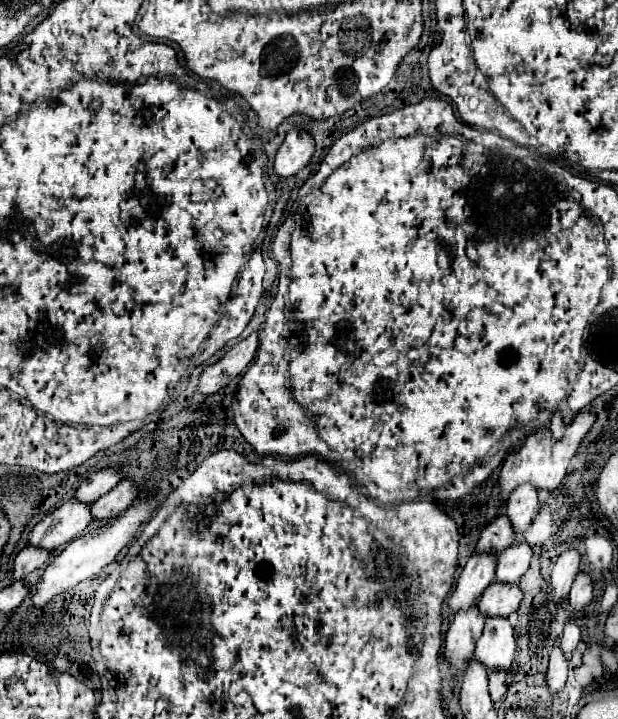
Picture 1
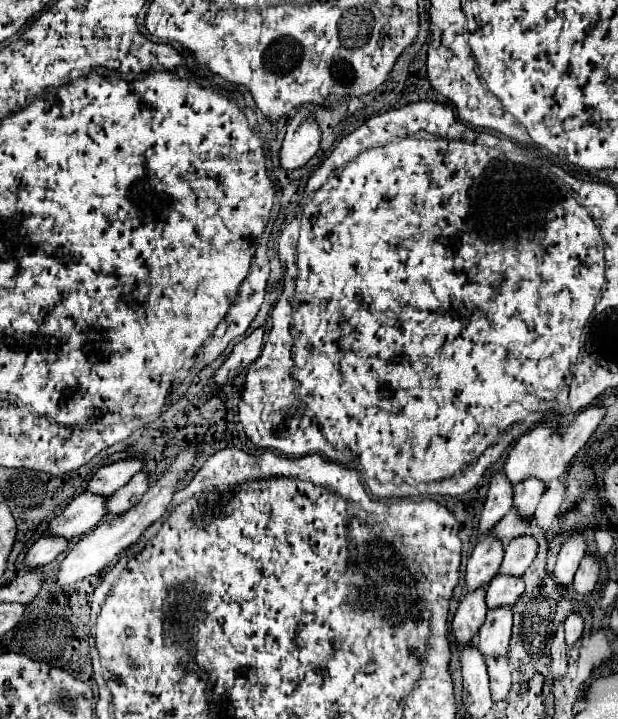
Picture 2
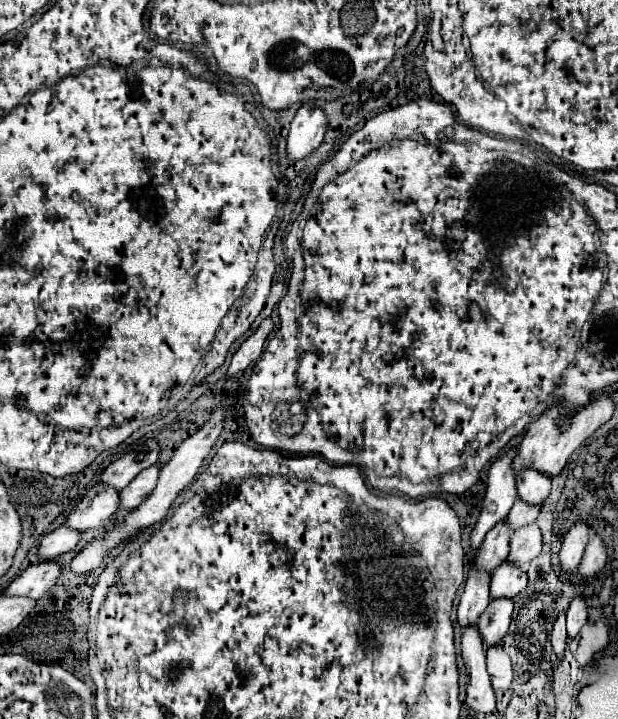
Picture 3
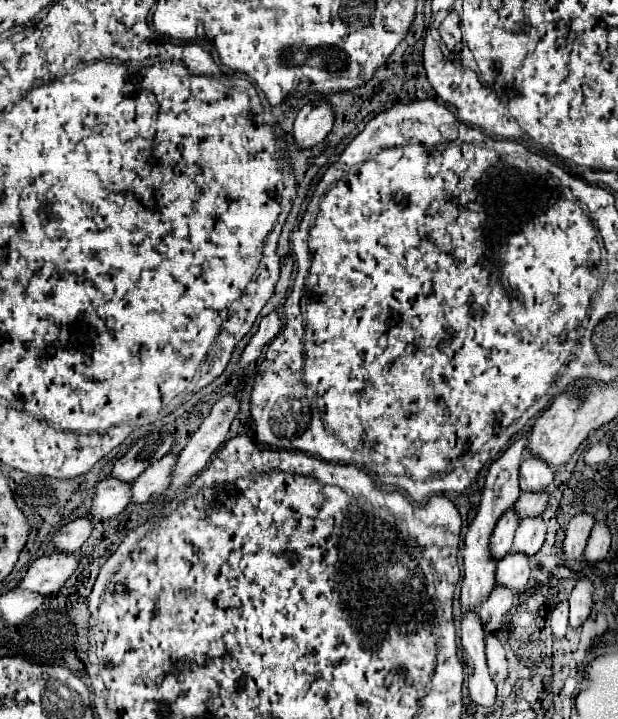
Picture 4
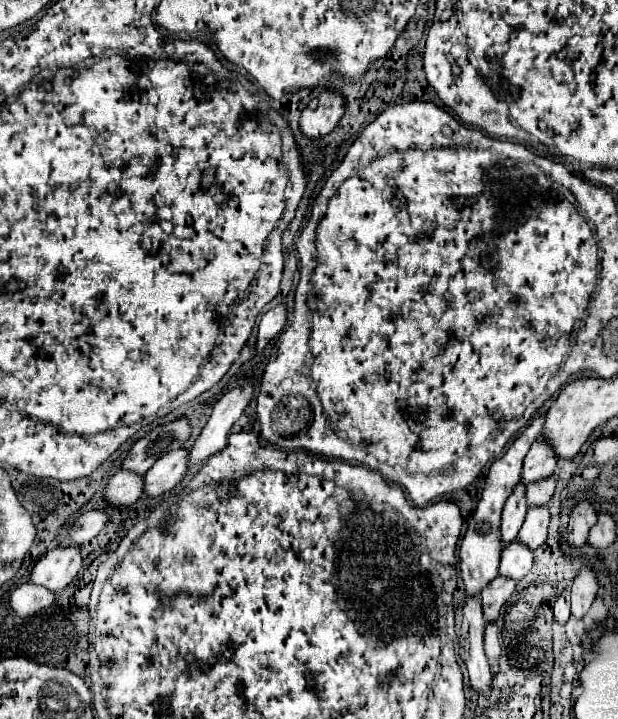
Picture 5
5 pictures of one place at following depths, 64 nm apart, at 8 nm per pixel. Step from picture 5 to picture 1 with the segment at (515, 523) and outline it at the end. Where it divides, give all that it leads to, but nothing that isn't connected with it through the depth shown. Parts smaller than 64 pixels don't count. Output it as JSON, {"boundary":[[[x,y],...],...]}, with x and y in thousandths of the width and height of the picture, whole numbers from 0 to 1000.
{"boundary":[[[770,768],[761,773],[761,779],[744,796],[741,815],[728,829],[731,854],[764,843],[780,829],[783,818],[799,807],[803,782],[806,782],[803,768]]]}

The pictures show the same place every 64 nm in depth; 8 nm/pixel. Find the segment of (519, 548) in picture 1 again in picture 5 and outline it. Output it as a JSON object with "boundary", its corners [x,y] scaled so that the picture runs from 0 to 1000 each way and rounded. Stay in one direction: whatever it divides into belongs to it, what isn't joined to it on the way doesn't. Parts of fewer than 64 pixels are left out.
{"boundary":[[[867,704],[867,707],[854,709],[854,718],[838,743],[838,751],[854,757],[854,762],[867,765],[883,751],[887,729],[890,729],[890,707],[887,704]]]}

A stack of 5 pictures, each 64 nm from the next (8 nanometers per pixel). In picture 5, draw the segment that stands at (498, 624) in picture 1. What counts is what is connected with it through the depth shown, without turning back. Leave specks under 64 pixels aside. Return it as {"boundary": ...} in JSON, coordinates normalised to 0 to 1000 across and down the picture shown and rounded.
{"boundary":[[[803,801],[780,823],[780,846],[783,846],[783,860],[806,860],[812,846],[819,843],[819,837],[825,834],[828,823],[832,823],[835,809],[828,804],[819,801]]]}

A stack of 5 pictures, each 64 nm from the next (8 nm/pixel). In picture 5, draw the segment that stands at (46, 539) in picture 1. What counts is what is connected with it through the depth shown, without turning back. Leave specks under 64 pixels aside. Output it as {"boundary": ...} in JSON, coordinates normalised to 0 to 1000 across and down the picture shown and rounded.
{"boundary":[[[191,654],[172,679],[172,695],[178,704],[210,704],[233,687],[233,662],[210,656],[210,654]]]}

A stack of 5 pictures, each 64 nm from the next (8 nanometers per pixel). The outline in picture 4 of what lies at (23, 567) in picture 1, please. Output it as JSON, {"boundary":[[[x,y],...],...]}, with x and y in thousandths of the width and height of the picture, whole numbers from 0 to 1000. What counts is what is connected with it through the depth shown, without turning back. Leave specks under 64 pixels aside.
{"boundary":[[[126,720],[126,723],[117,723],[113,729],[107,729],[104,734],[97,734],[81,757],[91,762],[91,765],[104,765],[104,768],[126,768],[129,759],[142,751],[146,740],[152,737],[152,723],[149,720]]]}

